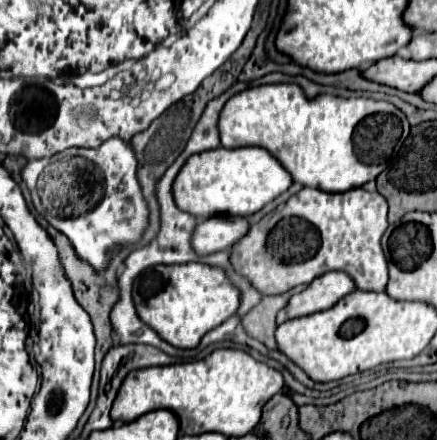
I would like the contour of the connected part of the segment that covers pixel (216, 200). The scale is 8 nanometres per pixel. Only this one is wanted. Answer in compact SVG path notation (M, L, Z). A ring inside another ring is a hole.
M262 147L242 149L212 149L190 155L172 183L172 195L176 205L194 215L196 219L208 219L212 215L252 215L260 211L274 197L284 193L292 185L290 173Z

